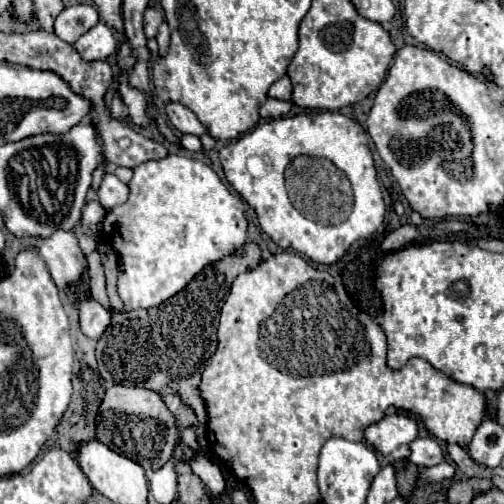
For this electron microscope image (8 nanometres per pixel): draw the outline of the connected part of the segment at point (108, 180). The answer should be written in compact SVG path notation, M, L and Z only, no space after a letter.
M112 172L104 174L102 184L98 188L98 202L106 212L118 204L124 204L128 200L128 194L130 194L130 188L122 184Z

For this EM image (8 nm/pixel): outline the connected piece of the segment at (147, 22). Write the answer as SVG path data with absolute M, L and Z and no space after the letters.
M148 8L144 12L144 32L146 32L146 38L154 38L156 32L158 32L158 26L164 22L162 14L154 8Z

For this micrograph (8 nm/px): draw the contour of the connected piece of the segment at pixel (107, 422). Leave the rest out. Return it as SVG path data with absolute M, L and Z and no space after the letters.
M116 384L106 390L98 418L96 418L98 440L110 446L114 452L136 460L146 472L160 470L174 458L174 450L180 444L180 430L176 416L168 410L158 392L140 386Z

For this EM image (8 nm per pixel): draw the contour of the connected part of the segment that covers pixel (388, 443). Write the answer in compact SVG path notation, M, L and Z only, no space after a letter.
M408 414L384 416L378 424L368 426L366 430L366 442L372 444L384 456L390 454L394 460L408 458L410 442L416 438L418 438L418 424Z

